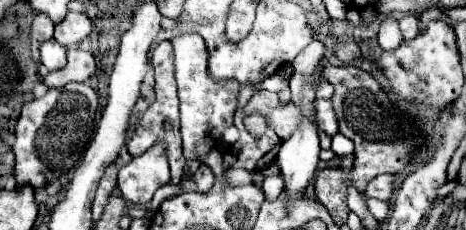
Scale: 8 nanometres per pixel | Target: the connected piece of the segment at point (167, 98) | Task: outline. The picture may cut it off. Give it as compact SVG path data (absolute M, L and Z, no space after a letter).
M163 41L157 44L157 48L151 52L151 64L155 68L155 104L151 104L141 120L139 126L135 128L131 140L127 142L129 154L131 156L141 156L147 148L151 148L155 142L165 142L169 164L171 164L171 184L177 184L183 176L183 146L181 146L181 132L179 132L179 96L177 96L177 86L175 86L174 76L174 56L172 44L169 41Z

